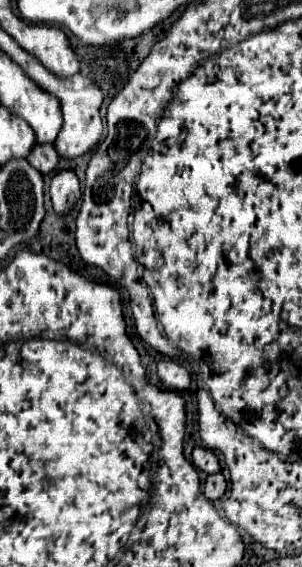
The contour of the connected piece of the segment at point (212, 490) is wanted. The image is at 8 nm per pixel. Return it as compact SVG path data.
M212 474L206 478L206 488L204 494L208 500L218 500L226 492L226 480L222 474Z

